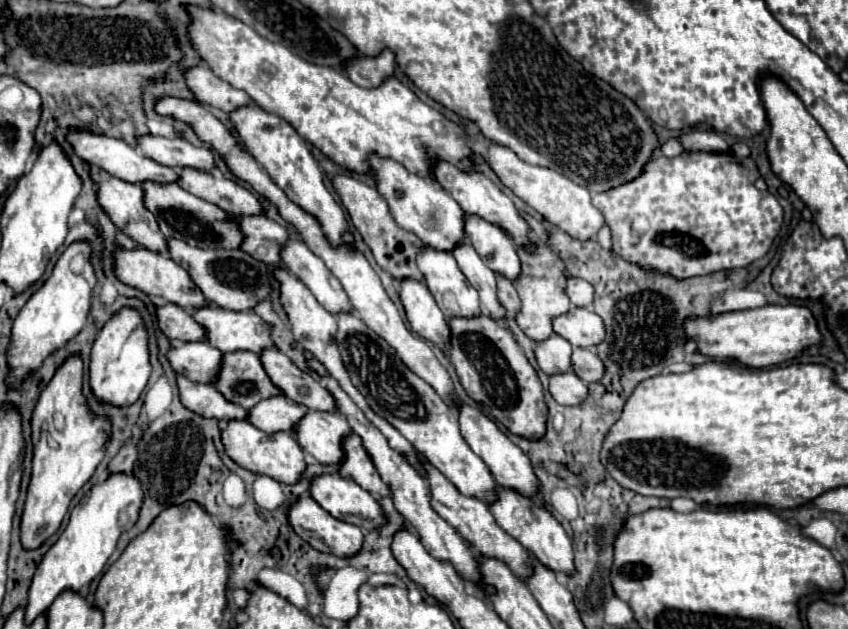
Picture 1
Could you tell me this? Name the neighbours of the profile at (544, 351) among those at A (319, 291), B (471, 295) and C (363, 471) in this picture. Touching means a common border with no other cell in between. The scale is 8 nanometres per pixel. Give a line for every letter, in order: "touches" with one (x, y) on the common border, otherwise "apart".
A: apart
B: apart
C: apart

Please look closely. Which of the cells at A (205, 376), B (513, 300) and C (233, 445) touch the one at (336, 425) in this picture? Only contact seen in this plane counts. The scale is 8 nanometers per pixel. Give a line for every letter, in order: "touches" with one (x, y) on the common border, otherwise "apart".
A: apart
B: apart
C: touches (300, 444)

